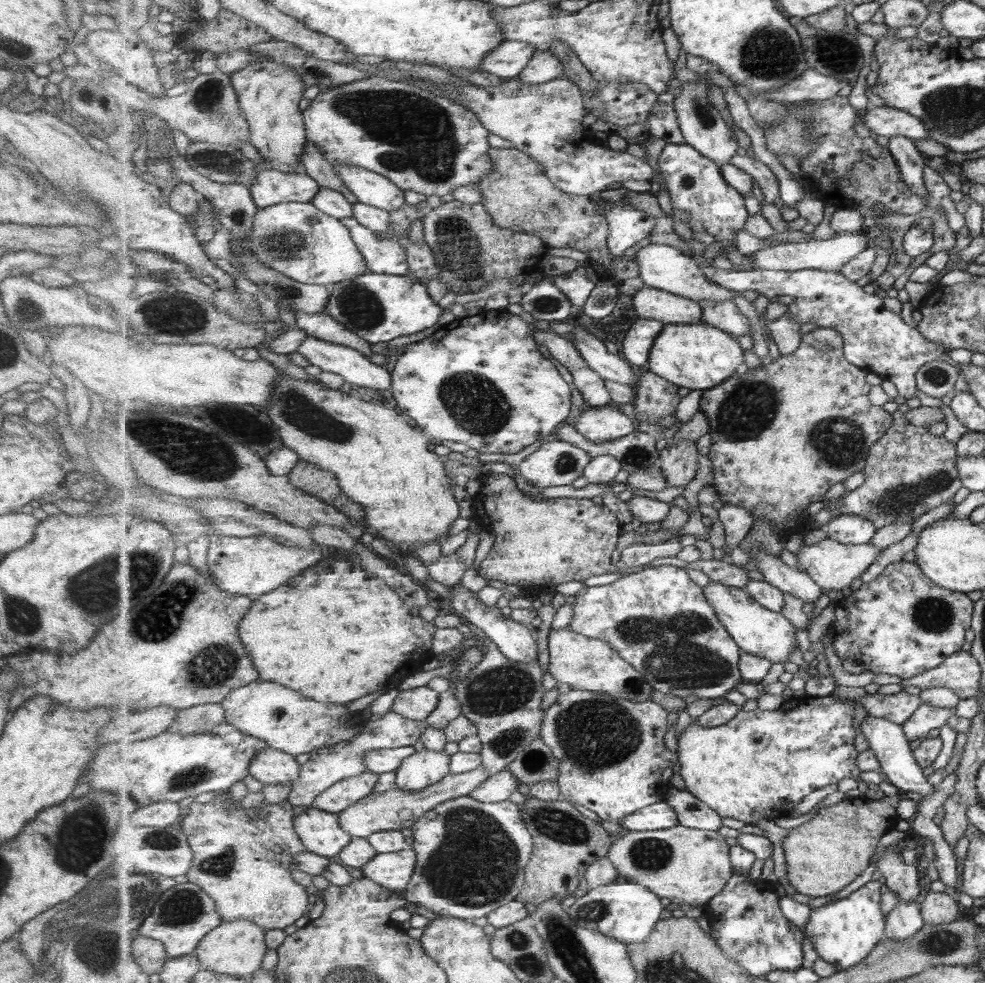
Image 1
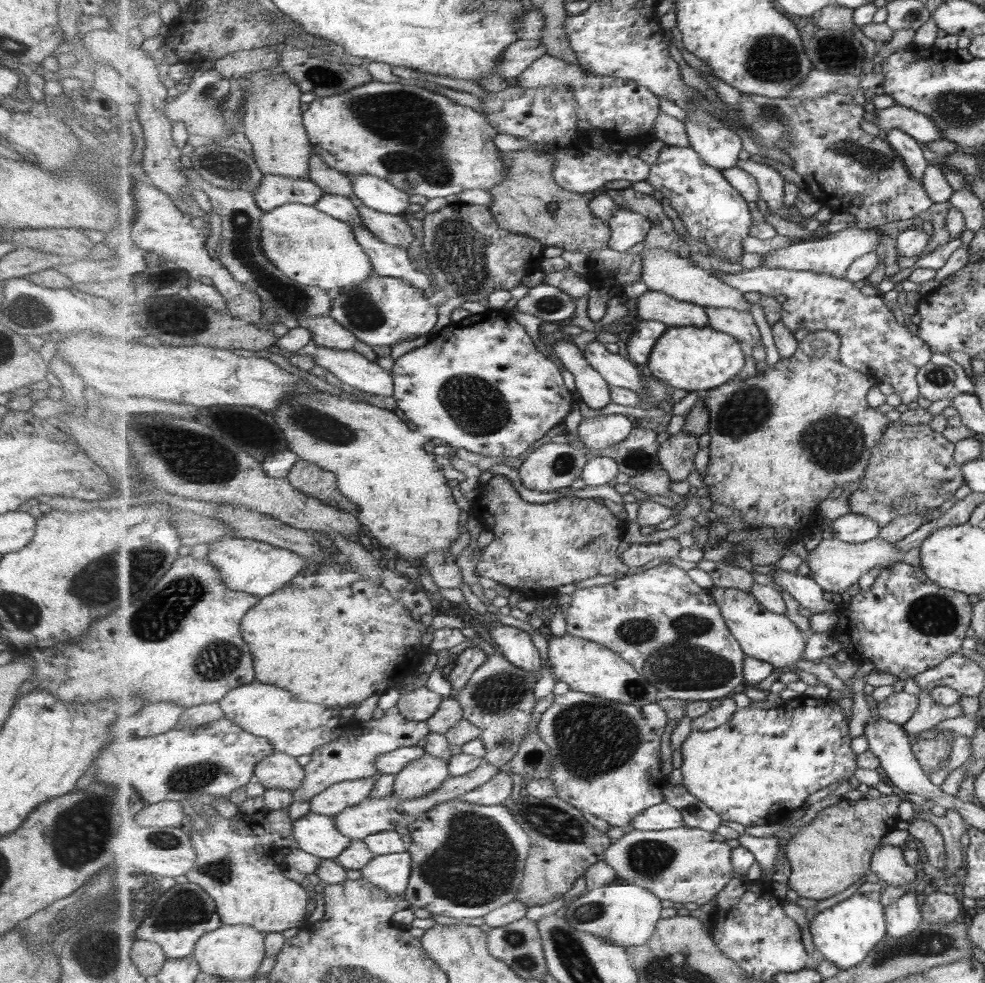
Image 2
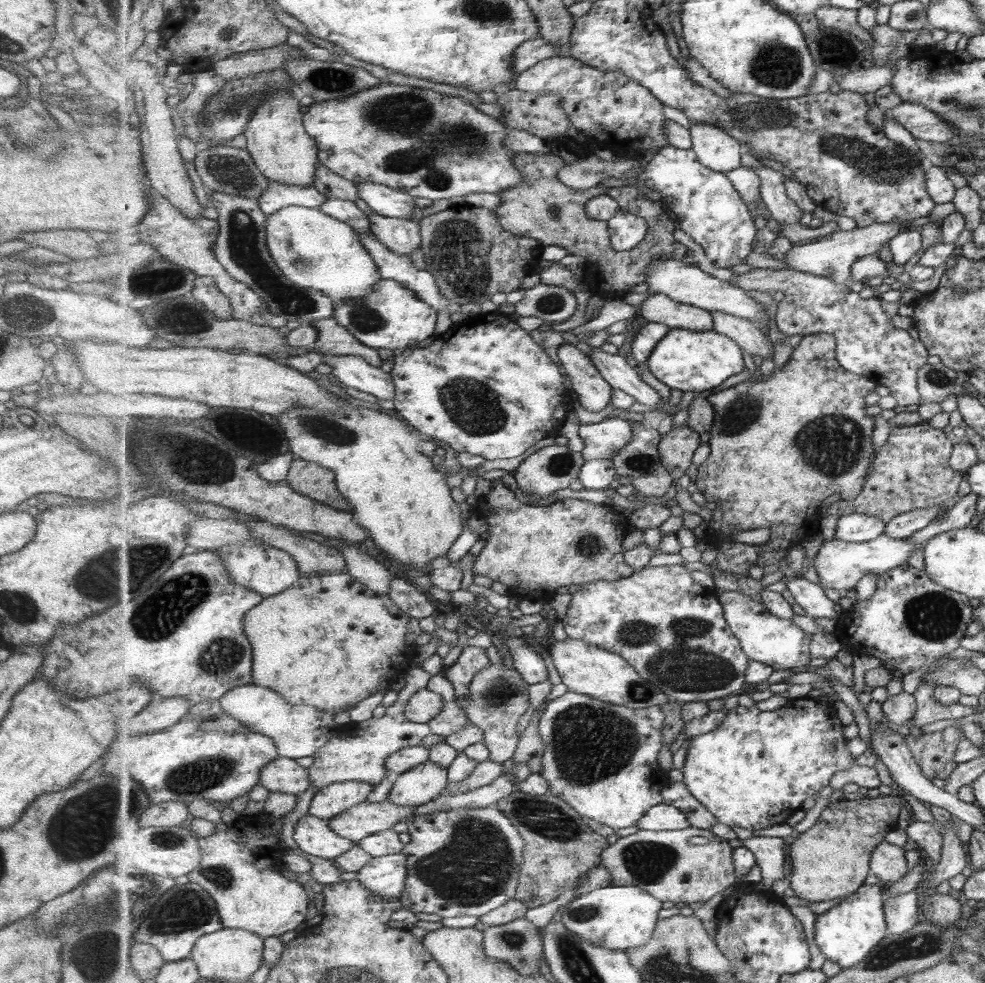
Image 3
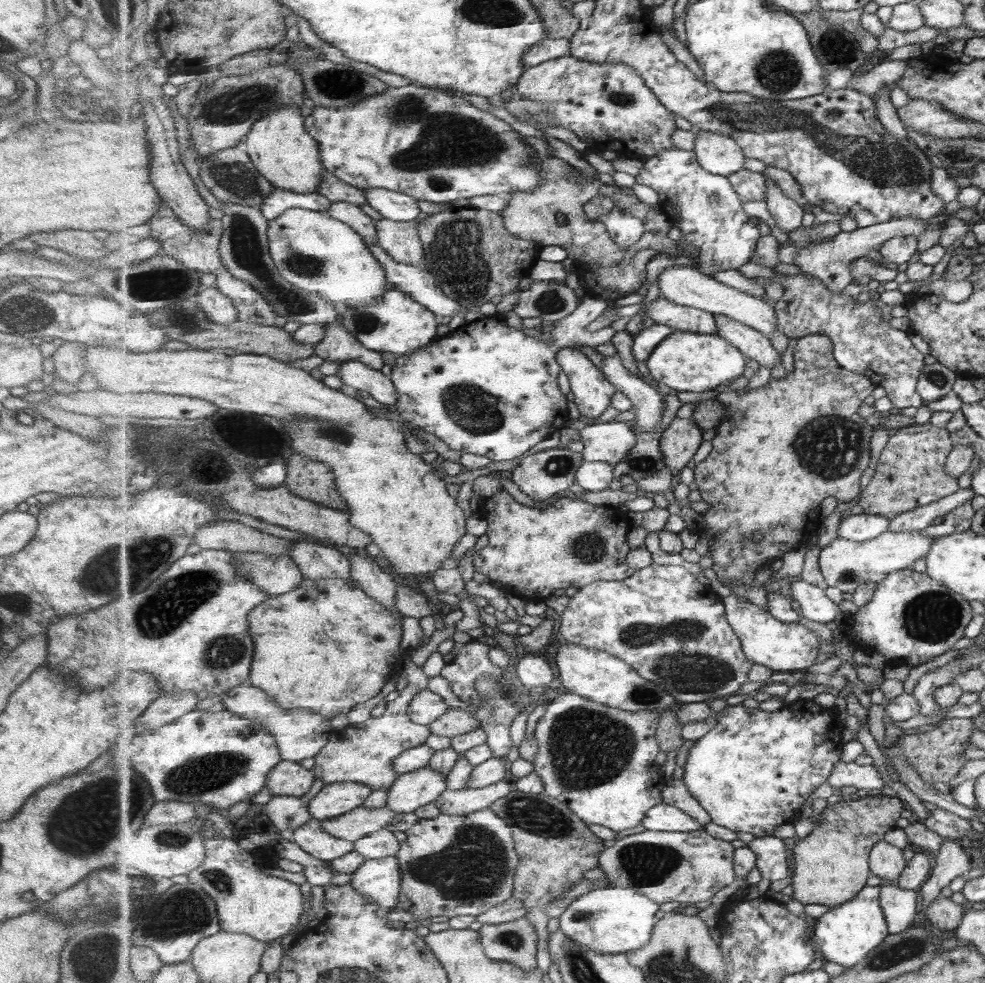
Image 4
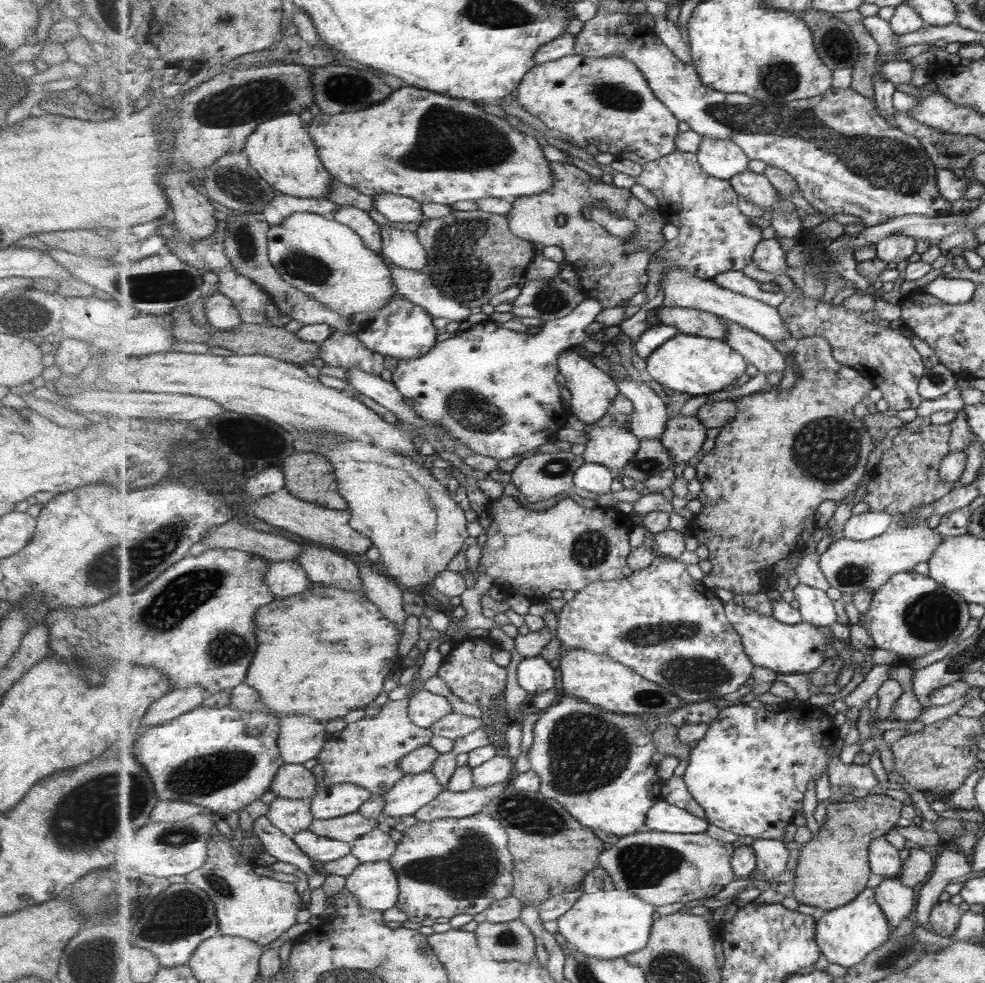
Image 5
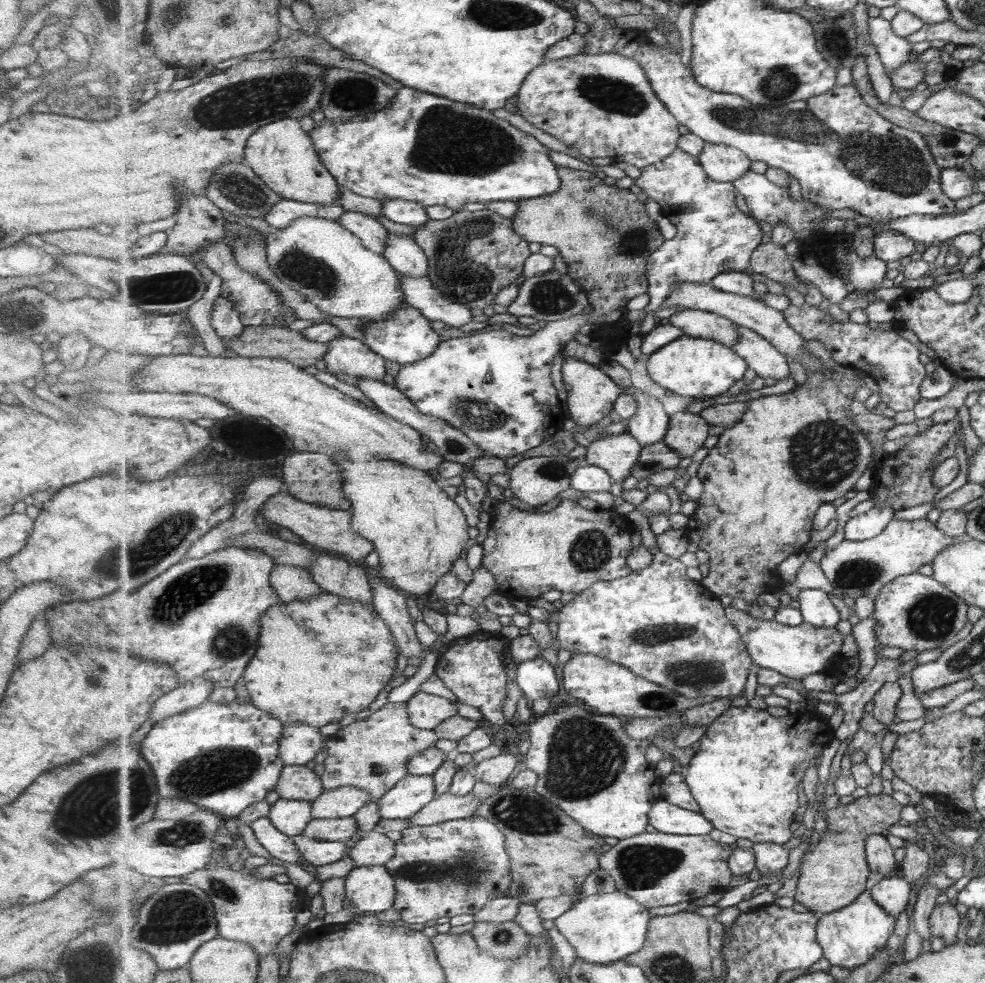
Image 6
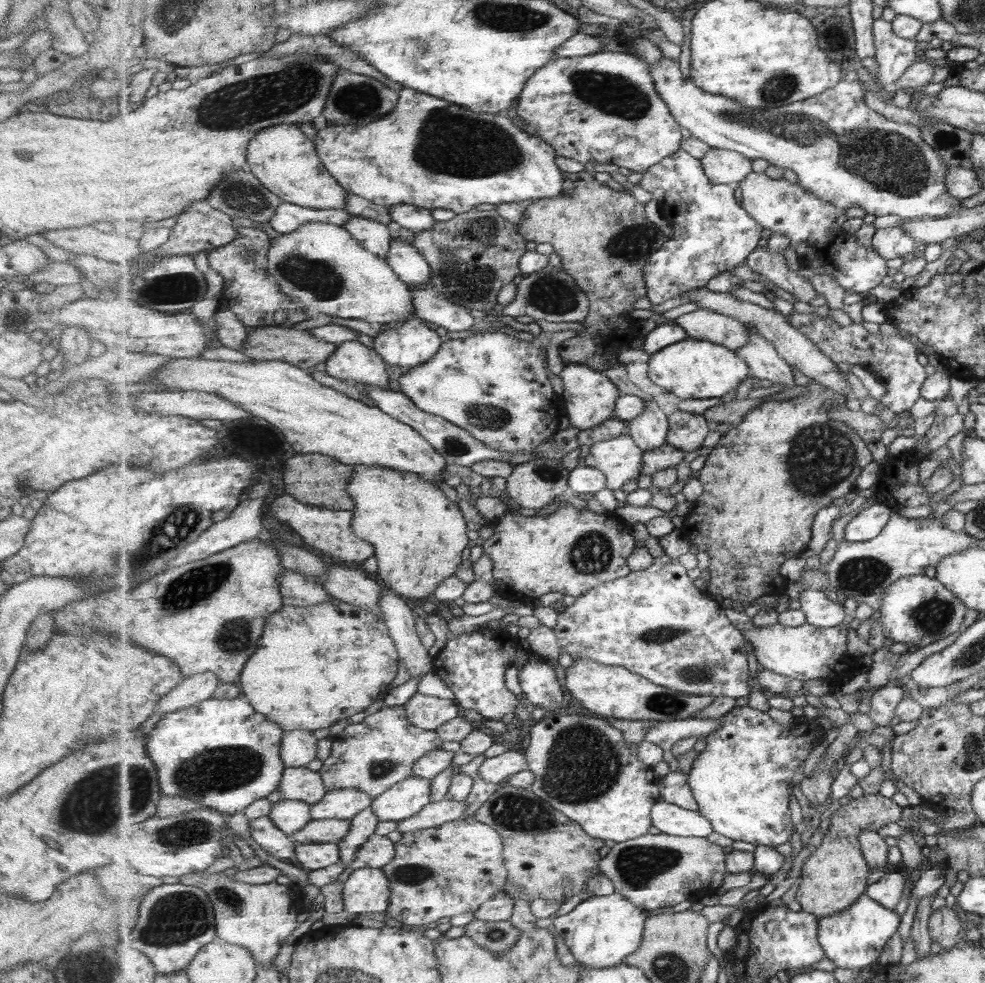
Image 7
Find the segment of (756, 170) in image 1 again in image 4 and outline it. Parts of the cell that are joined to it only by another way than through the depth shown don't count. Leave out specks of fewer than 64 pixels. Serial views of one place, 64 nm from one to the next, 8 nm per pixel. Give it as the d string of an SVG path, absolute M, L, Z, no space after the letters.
M768 175L765 177L767 177L767 198L764 202L775 226L786 234L802 228L803 215L807 212L799 203L789 198L777 182Z

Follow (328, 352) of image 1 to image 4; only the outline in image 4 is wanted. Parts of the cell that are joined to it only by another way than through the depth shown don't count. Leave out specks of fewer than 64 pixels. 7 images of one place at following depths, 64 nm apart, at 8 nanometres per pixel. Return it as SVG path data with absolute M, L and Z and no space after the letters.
M352 361L339 363L337 375L344 384L353 387L362 395L370 395L383 405L397 407L399 393L397 393L395 383L390 376L383 375L380 370Z

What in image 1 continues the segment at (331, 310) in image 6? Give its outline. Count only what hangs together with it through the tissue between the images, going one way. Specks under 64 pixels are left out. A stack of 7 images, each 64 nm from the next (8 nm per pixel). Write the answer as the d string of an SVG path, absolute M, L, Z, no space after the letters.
M285 202L260 209L255 216L253 232L247 236L243 247L261 263L303 284L332 288L333 284L355 280L370 272L349 227L317 209L312 202Z

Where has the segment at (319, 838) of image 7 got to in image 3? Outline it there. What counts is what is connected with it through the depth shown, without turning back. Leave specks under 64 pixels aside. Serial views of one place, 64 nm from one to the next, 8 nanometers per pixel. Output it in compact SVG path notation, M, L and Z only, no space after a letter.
M367 800L359 804L359 806L353 806L353 808L345 810L343 814L330 818L329 825L332 826L332 830L336 831L339 836L358 843L373 834L392 829L397 822L412 822L415 816L417 816L417 807L419 806L399 806L399 804L393 804L391 800L377 803Z

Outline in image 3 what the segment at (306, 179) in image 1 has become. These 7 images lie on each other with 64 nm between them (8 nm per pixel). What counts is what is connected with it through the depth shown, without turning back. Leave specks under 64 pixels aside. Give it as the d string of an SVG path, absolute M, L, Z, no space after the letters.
M269 180L269 188L259 196L258 201L263 213L269 217L289 206L321 209L328 196L314 185L281 184L279 180Z

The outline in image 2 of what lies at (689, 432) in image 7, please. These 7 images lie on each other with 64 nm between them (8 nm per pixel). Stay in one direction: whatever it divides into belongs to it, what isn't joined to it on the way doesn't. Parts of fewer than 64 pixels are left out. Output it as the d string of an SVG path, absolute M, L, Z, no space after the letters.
M683 430L670 435L660 444L660 464L671 475L673 482L689 478L689 474L695 470L693 458L699 448L698 436Z

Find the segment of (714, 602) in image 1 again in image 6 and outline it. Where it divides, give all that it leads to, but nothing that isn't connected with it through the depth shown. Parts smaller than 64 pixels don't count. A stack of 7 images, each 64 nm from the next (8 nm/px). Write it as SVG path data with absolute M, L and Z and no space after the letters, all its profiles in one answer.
M733 606L726 608L726 616L739 630L753 662L759 667L769 668L793 679L803 679L811 674L825 673L827 666L835 662L835 652L841 658L845 638L837 628L818 628L808 623L791 627L777 620L758 620L751 611L737 610Z

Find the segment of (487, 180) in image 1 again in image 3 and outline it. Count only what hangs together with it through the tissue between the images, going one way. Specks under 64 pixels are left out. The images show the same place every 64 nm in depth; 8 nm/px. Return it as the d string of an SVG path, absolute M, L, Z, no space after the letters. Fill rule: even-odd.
M540 153L517 154L517 156L514 157L513 163L515 163L517 165L517 167L519 167L519 171L521 171L525 174L525 182L523 182L523 184L517 184L517 186L515 186L515 188L507 188L507 190L503 190L503 192L501 192L499 194L499 196L501 196L501 201L503 201L503 204L501 204L500 208L497 208L495 210L495 212L500 217L501 225L504 226L505 230L508 230L509 232L512 232L513 234L516 234L517 236L533 237L535 240L541 241L541 244L544 245L545 247L546 246L561 246L563 248L566 248L570 252L570 254L575 254L577 256L583 256L586 259L585 262L587 262L587 263L591 262L591 264L605 264L605 272L601 272L601 280L597 280L597 278L595 278L595 280L586 281L586 284L587 284L588 288L592 291L592 293L602 296L605 299L609 299L610 297L620 298L625 293L627 293L628 290L631 290L631 288L633 288L633 286L639 286L639 284L643 284L643 282L646 282L647 276L648 276L649 264L653 260L655 260L655 258L675 258L675 260L683 260L683 258L685 258L685 256L690 253L687 250L687 246L684 246L683 244L681 244L681 242L677 242L677 240L675 240L675 236L673 236L673 232L675 232L675 227L678 228L678 226L676 226L675 222L673 222L673 220L671 220L671 216L669 216L669 214L667 214L666 208L660 203L660 201L649 200L649 198L647 198L647 196L645 194L643 194L643 192L641 192L641 190L639 191L636 186L625 185L625 186L621 186L621 187L607 187L607 186L603 186L602 183L599 183L599 185L597 185L596 187L587 188L585 190L577 190L576 188L568 187L567 185L565 185L565 183L562 183L561 179L560 179L560 170L561 170L561 168L563 168L565 166L565 160L563 160L563 158L561 158L561 156L554 156L551 153L549 153L549 154L540 154ZM602 194L609 194L609 196L613 196L613 198L615 198L615 200L617 200L617 202L620 204L620 208L622 209L622 211L628 211L629 213L632 213L633 215L636 215L639 217L644 217L648 221L649 231L648 231L648 235L645 237L644 242L639 243L639 245L637 245L635 248L631 249L629 252L626 252L626 251L621 252L621 251L617 251L616 248L613 248L611 232L609 230L607 221L592 220L587 215L587 212L586 212L587 202L589 202L589 200L591 200L592 198L595 198L597 195L601 196ZM605 274L613 274L613 276L615 276L615 274L617 274L617 276L619 276L619 282L617 282L617 284L603 284L603 276L605 276Z

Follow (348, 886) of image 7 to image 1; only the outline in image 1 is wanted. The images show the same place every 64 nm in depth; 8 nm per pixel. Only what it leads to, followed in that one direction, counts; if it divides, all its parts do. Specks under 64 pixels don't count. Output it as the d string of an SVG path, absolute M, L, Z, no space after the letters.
M410 847L401 852L378 854L361 870L365 878L376 881L390 891L403 892L408 890L416 868L417 850Z

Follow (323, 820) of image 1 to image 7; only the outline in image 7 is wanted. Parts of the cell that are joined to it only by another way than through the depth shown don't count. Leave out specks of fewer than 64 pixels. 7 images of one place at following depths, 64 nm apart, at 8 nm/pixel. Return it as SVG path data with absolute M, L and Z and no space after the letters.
M296 843L296 859L306 872L329 868L341 862L341 846L335 843Z

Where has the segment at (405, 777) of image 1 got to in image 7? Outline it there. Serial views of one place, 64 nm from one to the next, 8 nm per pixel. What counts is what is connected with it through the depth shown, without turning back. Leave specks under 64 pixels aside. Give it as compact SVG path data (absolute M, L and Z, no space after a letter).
M409 776L374 798L371 808L379 820L398 823L419 814L432 800L432 780Z

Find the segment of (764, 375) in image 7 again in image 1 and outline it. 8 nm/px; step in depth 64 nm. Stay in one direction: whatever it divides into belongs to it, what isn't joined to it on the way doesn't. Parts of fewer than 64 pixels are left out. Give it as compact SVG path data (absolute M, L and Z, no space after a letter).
M701 300L700 305L704 308L703 322L724 329L734 337L745 336L745 334L753 332L751 320L745 314L741 314L741 310L733 301Z

